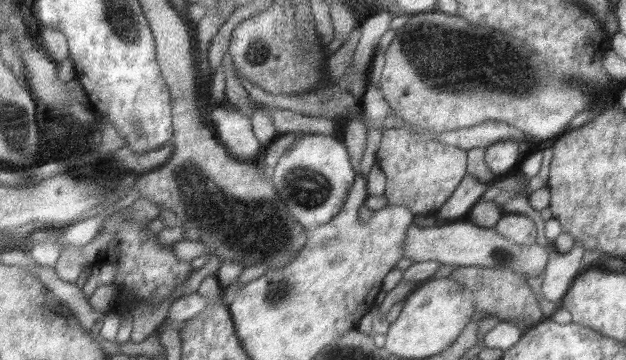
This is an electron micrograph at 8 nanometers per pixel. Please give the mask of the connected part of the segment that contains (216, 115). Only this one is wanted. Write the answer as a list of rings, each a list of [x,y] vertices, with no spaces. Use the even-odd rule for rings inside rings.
[[[211,107],[209,115],[215,123],[217,135],[232,157],[243,162],[255,162],[257,153],[261,151],[261,142],[252,127],[252,118],[235,109],[223,107]]]

